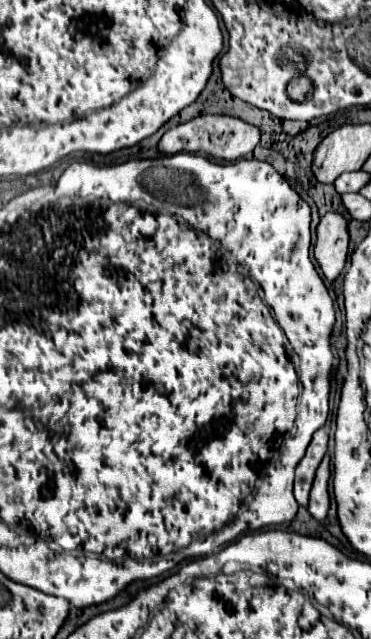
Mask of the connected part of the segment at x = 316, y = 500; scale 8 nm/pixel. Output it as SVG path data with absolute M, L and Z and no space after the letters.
M326 454L316 470L316 478L314 478L314 486L310 492L310 504L308 504L308 512L316 518L316 520L324 520L330 508L330 496L328 496L328 480L330 480L330 456Z

